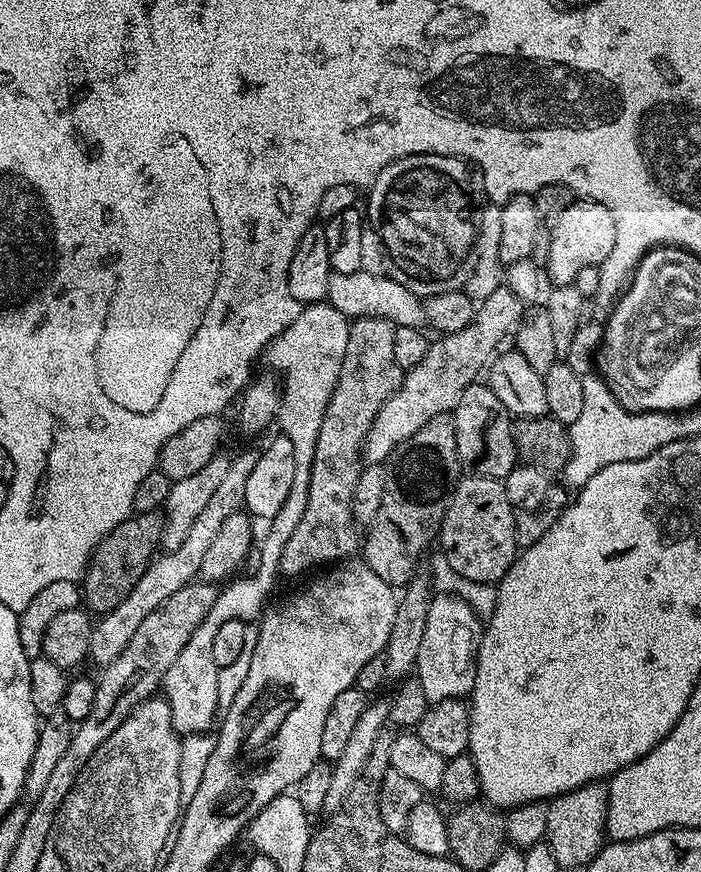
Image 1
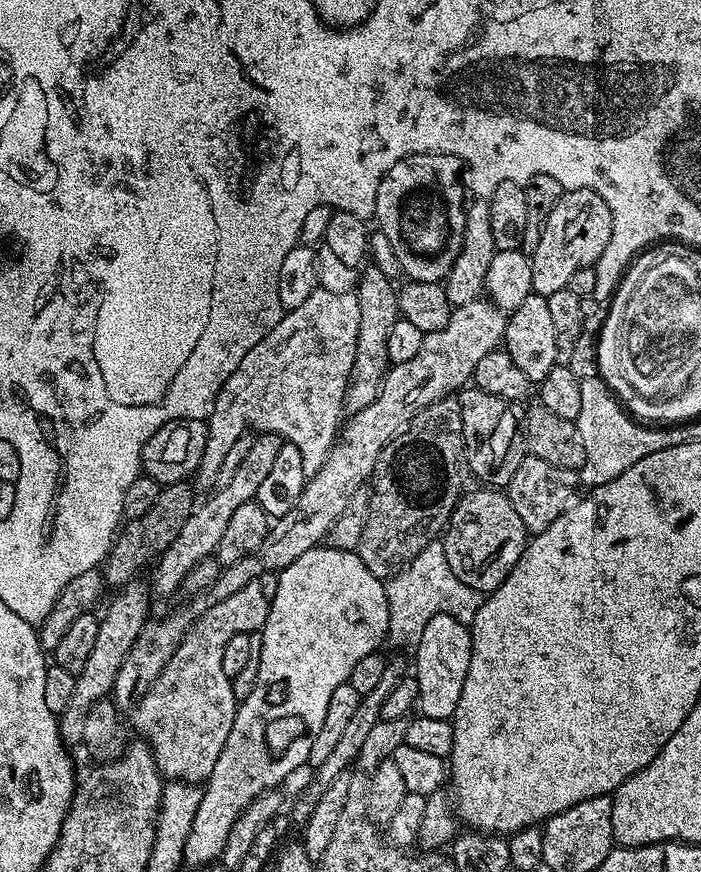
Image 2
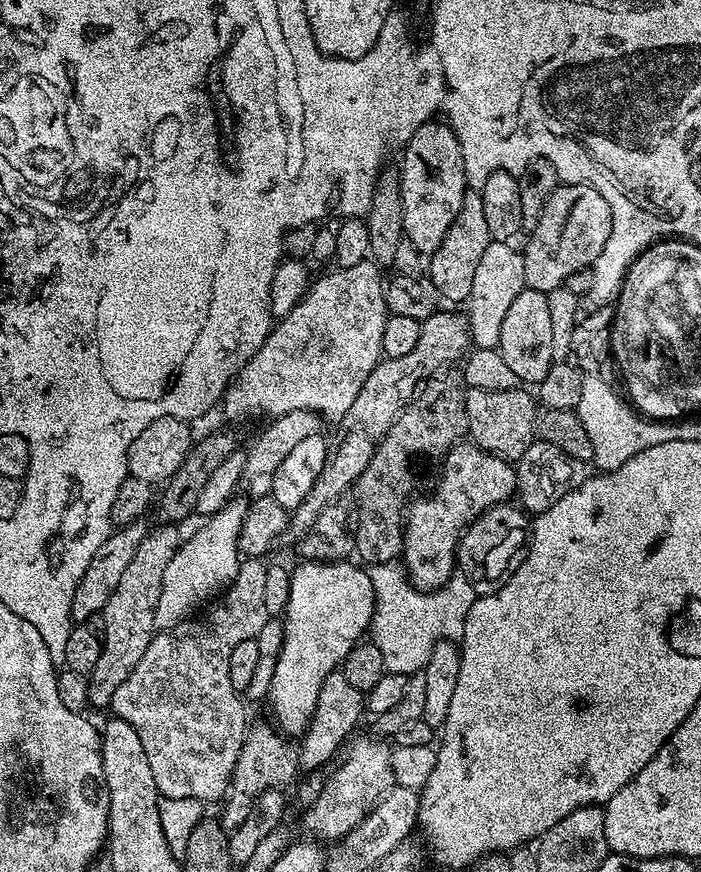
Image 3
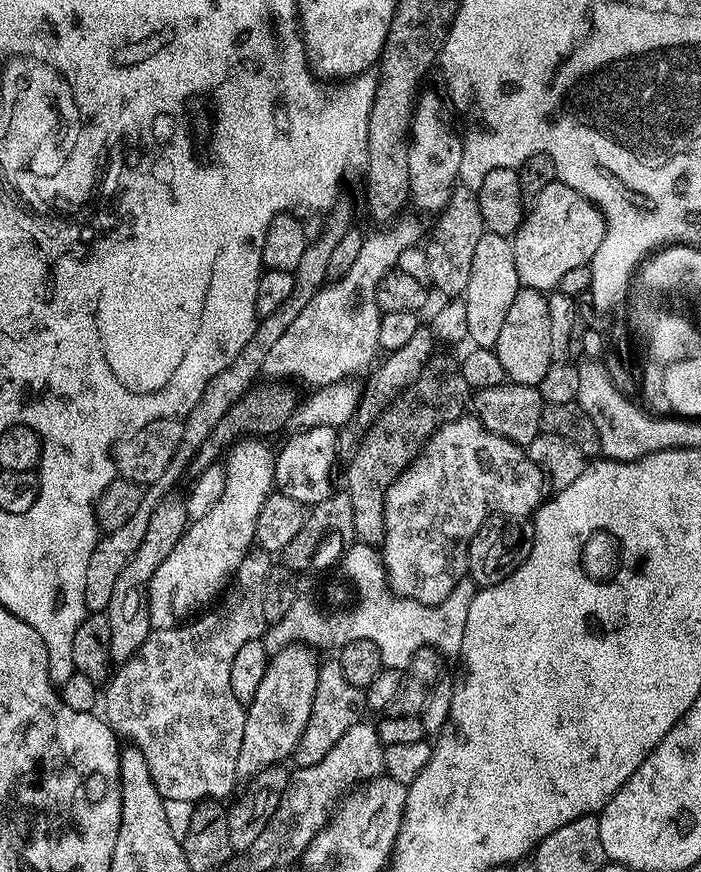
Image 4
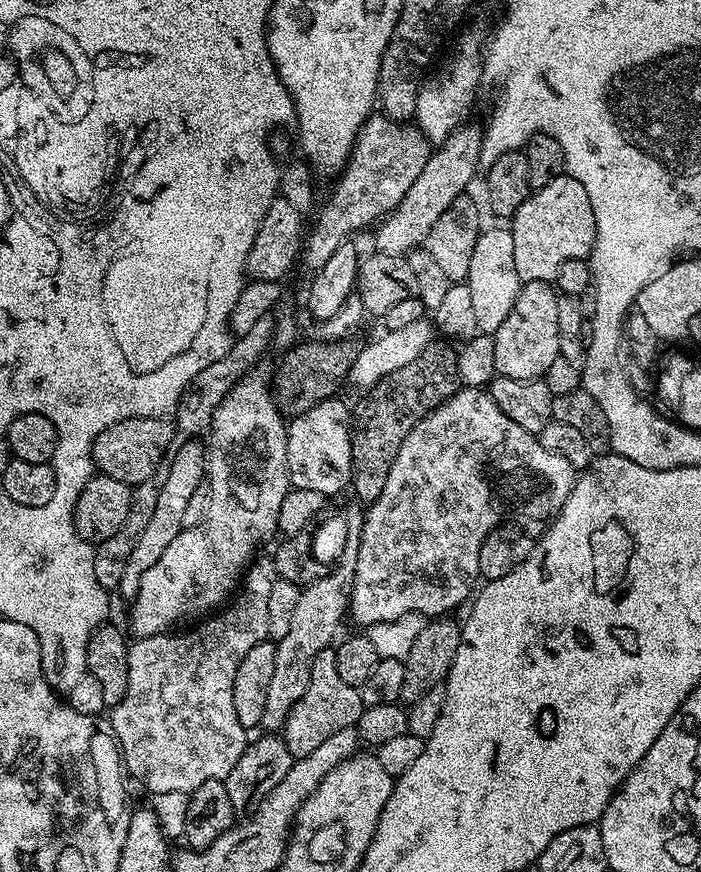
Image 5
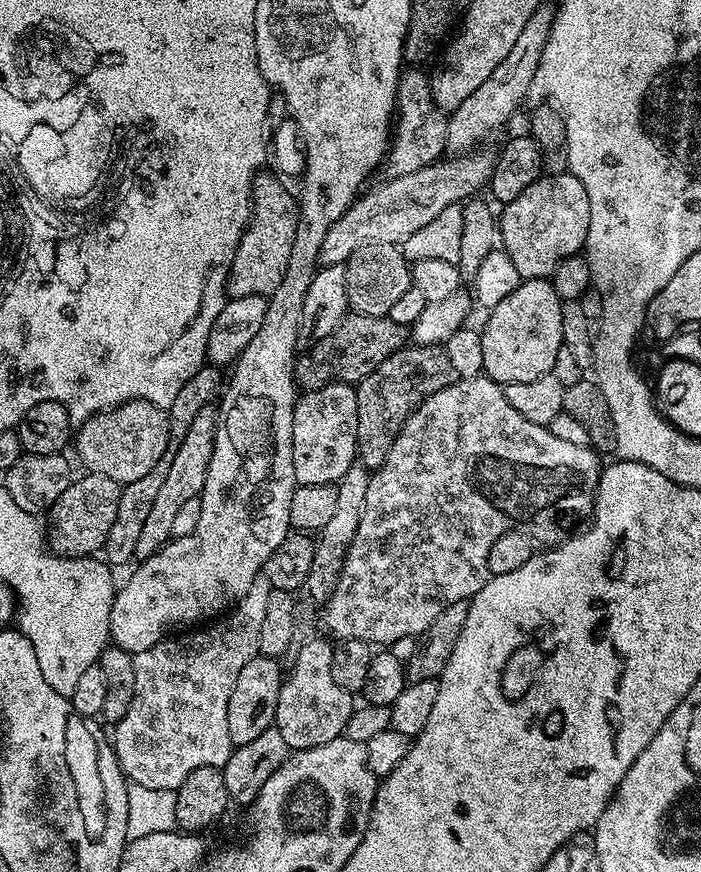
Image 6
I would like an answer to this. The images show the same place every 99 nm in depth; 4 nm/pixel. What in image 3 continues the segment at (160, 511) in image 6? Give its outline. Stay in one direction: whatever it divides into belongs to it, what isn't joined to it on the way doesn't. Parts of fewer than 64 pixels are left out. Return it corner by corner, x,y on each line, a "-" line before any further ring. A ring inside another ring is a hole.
157,523
149,527
148,532
138,542
138,550
130,566
122,573
118,582
118,590
110,594
110,602
106,602
102,613
104,622
104,641
102,654
98,658
98,666
88,675
88,703
94,709
107,709
114,698
114,690
130,678
130,670
138,666
138,658
146,654
146,646
150,646
152,637
158,629
154,622
154,610
158,606
158,594
162,594
162,574
166,574
166,565
170,558
180,549
182,543
181,529
175,524

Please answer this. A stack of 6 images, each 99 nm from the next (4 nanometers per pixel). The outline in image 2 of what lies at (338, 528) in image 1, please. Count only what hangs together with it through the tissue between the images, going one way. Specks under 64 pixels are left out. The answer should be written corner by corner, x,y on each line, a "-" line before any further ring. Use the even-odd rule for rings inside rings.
368,262
363,265
362,275
354,291
359,300
360,314
358,346
354,354
352,373
348,376
348,389
344,395
344,406
349,413
362,410
380,393
384,376
390,367
386,354
386,337
394,327
394,322
401,319
400,307
396,301
397,285
382,271
379,263

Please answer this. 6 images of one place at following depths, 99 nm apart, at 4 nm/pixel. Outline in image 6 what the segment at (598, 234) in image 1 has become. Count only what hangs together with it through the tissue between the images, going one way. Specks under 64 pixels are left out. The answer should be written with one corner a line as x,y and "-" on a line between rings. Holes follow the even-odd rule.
569,171
556,175
541,175
526,190
522,190
518,198
503,205
502,211
504,213
499,213
498,216
500,243
523,279
538,280
551,277
552,271
562,258
575,256
584,247
586,230
590,226
590,198
586,198
586,186
582,186
582,182
578,182
578,178

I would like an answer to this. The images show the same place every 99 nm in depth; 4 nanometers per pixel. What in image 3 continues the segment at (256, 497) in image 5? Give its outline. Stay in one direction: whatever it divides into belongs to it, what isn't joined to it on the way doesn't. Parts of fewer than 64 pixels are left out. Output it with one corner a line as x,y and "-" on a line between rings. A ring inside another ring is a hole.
233,498
221,512
207,517
189,540
187,537
181,543
174,558
166,565
166,574
162,574
162,594
158,594
158,606
154,610
157,629
167,630
189,619
199,604
207,605
215,592
222,591
235,578
242,563
238,538
247,509
245,501

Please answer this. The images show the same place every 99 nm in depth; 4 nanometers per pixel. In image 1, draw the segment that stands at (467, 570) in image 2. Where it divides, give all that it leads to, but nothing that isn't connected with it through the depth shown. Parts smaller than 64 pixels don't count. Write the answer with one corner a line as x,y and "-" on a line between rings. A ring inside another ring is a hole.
465,475
454,490
438,533
439,551
462,578
496,584
518,555
516,519
503,483
485,476

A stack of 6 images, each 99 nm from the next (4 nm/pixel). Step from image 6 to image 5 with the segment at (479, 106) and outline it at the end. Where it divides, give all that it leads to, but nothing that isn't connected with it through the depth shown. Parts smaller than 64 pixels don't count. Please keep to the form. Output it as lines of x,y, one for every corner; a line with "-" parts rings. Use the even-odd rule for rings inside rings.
465,122
460,127
455,128
449,136
444,139
444,143
433,151
432,157
426,162
426,167
422,169
422,174
418,174
418,182
406,190
402,202
379,223
380,229
376,232
375,251
385,252
391,256
404,256
414,248
423,245
424,240
430,234
430,226
446,214
446,210
454,202
454,198
465,195
469,191
468,183
475,178
476,172
481,169
480,155
482,154
482,142
484,141
484,128
481,125

